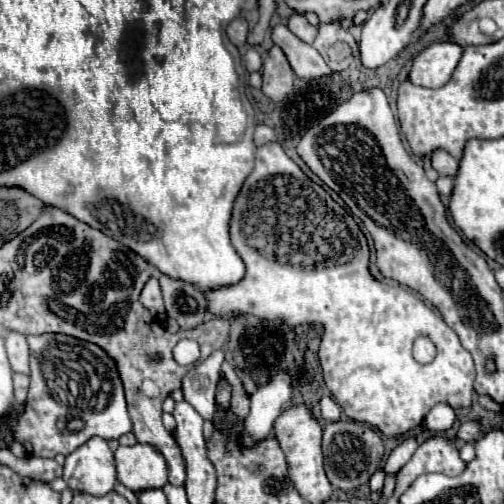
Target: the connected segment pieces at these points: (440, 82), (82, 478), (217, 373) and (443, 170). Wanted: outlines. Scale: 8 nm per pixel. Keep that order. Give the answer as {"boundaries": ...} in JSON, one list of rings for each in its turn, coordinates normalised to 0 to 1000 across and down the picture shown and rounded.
{"boundaries":[[[[867,83],[839,95],[812,139],[812,163],[843,175],[875,175],[891,163],[919,95],[899,83]]],[[[185,865],[137,901],[125,925],[125,952],[137,968],[185,984],[208,984],[220,976],[232,948],[224,897],[212,885],[212,873]]],[[[442,694],[423,698],[407,718],[387,726],[371,750],[363,750],[363,786],[367,794],[411,833],[423,833],[427,821],[427,774],[438,750]]],[[[859,298],[859,306],[855,306],[855,329],[871,345],[903,349],[907,345],[907,333],[911,333],[911,321],[891,302],[883,302],[883,298]]]]}

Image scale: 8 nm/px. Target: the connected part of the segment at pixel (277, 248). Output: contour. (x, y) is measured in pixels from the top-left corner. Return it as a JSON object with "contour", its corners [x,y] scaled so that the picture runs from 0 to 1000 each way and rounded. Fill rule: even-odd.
{"contour":[[[550,282],[510,294],[506,333],[486,357],[462,413],[458,480],[482,512],[490,544],[466,567],[415,575],[407,583],[415,619],[427,627],[502,623],[573,647],[637,643],[645,651],[645,690],[633,690],[641,750],[661,794],[696,833],[736,841],[756,853],[760,865],[792,865],[827,849],[871,798],[887,798],[895,810],[935,806],[942,726],[907,663],[835,591],[736,548],[728,472],[700,429],[633,365],[609,353]],[[827,667],[847,667],[863,683],[867,706],[855,722],[831,722],[819,710],[815,694]]]}

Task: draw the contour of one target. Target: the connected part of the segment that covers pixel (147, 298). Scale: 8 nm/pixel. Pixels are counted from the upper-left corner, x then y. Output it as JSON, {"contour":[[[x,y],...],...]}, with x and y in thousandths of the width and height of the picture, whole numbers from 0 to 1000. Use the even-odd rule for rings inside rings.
{"contour":[[[300,552],[292,560],[292,567],[280,579],[276,599],[308,627],[308,631],[323,631],[327,627],[327,607],[323,607],[323,587],[319,587],[319,571],[315,560],[308,552]]]}

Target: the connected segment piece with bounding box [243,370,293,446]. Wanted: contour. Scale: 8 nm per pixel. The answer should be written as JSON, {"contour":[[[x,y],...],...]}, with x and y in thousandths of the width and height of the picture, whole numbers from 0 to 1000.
{"contour":[[[562,734],[498,782],[498,821],[486,829],[486,885],[498,885],[538,861],[538,837],[546,837],[562,806],[573,802],[577,786],[577,746]]]}

